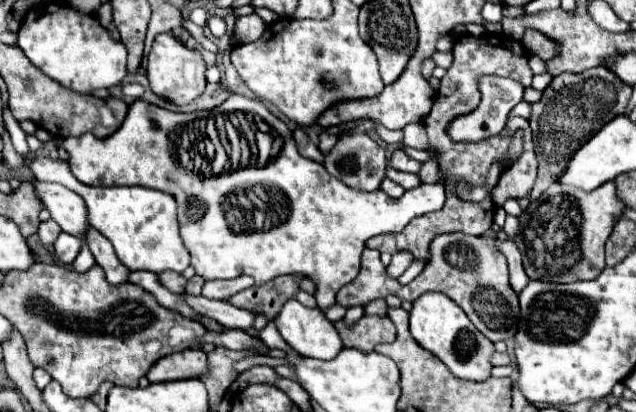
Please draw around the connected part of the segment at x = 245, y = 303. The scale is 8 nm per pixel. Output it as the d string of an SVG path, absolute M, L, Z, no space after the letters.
M294 274L278 276L278 278L274 278L274 280L266 282L266 284L246 288L246 290L234 294L226 302L230 302L236 308L254 312L254 316L264 314L266 320L270 322L270 320L276 318L282 304L296 296L296 292L300 290L298 280L300 280L300 276L294 276Z

